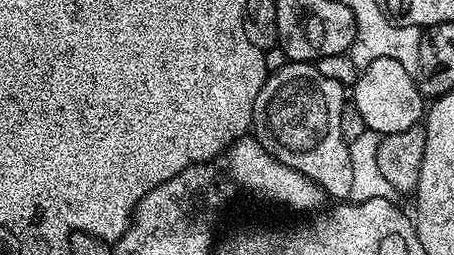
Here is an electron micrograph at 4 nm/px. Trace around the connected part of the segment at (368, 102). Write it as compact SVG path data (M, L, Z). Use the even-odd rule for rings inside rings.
M376 59L363 68L350 95L367 130L382 137L419 124L425 116L426 101L418 89L415 76L406 72L396 59Z

